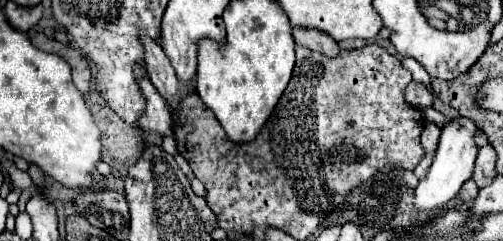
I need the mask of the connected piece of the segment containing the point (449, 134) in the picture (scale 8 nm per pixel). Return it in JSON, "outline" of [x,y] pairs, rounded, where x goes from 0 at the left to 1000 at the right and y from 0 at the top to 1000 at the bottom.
{"outline":[[[909,481],[877,531],[877,581],[873,581],[873,614],[869,614],[865,656],[861,656],[861,689],[857,689],[849,739],[837,747],[825,780],[825,863],[833,880],[853,888],[853,880],[877,871],[893,830],[901,830],[909,813],[920,755],[928,755],[940,730],[944,656],[952,631],[952,606],[940,581],[944,548],[948,548],[944,506],[924,490],[924,481]]]}

